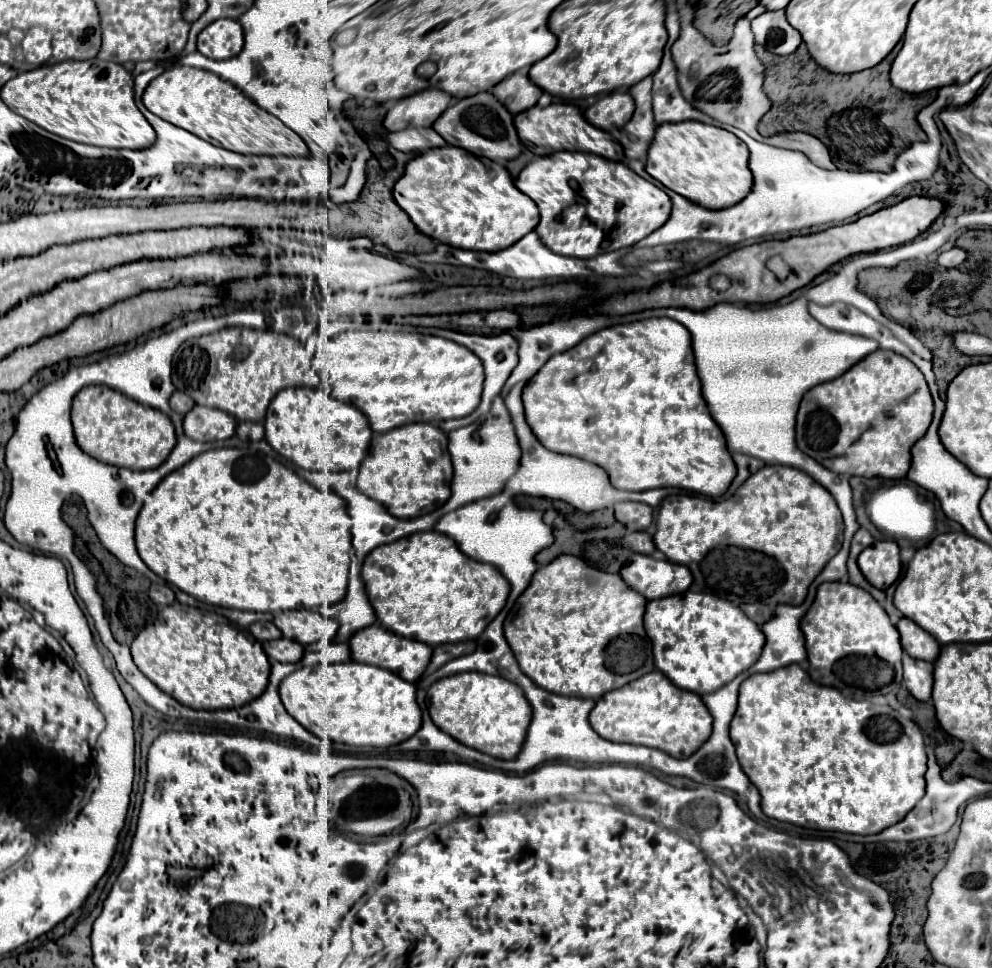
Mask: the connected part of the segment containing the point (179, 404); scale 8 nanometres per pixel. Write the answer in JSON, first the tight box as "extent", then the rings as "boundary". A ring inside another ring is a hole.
{"extent":[171,392,195,414],"boundary":[[[175,392],[171,396],[171,408],[177,412],[177,414],[187,414],[191,408],[195,406],[195,402],[191,400],[191,396],[187,396],[185,392]]]}

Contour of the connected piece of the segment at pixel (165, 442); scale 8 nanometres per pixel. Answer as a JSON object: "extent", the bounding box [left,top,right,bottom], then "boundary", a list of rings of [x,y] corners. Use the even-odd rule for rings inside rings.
{"extent":[73,386,177,470],"boundary":[[[85,386],[73,398],[73,430],[77,444],[89,456],[129,470],[151,470],[161,466],[177,444],[171,420],[149,406],[107,386]]]}

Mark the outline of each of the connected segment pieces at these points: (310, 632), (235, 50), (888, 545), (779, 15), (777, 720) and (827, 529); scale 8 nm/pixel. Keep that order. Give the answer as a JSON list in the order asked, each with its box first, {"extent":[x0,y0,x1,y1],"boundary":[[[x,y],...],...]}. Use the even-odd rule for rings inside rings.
[{"extent":[275,610,339,644],"boundary":[[[287,610],[275,614],[275,626],[283,632],[283,636],[299,642],[299,644],[313,644],[313,642],[333,642],[339,630],[335,620],[325,618],[319,610]]]},{"extent":[197,18,243,60],"boundary":[[[229,18],[215,20],[197,36],[197,50],[213,60],[237,56],[241,48],[243,48],[243,30],[237,20]]]},{"extent":[857,540,901,590],"boundary":[[[893,540],[875,542],[859,554],[857,564],[875,588],[887,590],[901,574],[899,546]]]},{"extent":[751,10,801,56],"boundary":[[[785,10],[765,12],[751,20],[755,42],[773,54],[787,56],[801,44],[801,34],[787,22]]]},{"extent":[731,664,927,834],"boundary":[[[797,664],[743,680],[739,706],[731,720],[731,740],[743,772],[759,788],[763,812],[801,828],[879,834],[901,822],[925,794],[927,754],[919,726],[891,706],[851,700],[833,688],[815,686]]]},{"extent":[655,464,843,604],"boundary":[[[769,464],[743,482],[743,486],[727,500],[713,502],[699,496],[669,496],[661,502],[657,518],[655,546],[675,564],[691,570],[695,584],[709,594],[725,598],[733,604],[763,602],[777,604],[803,604],[807,590],[815,576],[839,552],[843,542],[843,516],[835,498],[819,482],[811,480],[805,472]]]}]

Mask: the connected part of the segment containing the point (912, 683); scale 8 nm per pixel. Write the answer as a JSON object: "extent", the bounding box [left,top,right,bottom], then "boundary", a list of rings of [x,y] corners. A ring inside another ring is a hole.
{"extent":[903,656,933,702],"boundary":[[[903,656],[903,668],[905,676],[903,682],[907,690],[921,702],[931,700],[931,688],[933,688],[933,664],[915,660],[911,656]]]}

